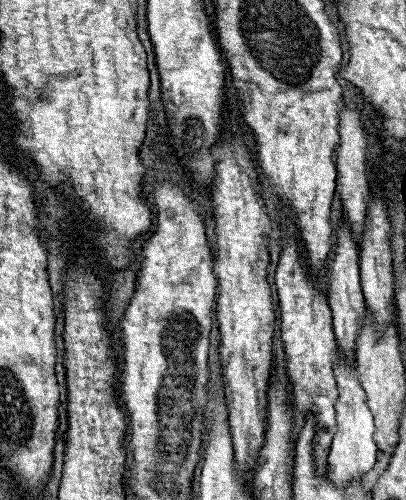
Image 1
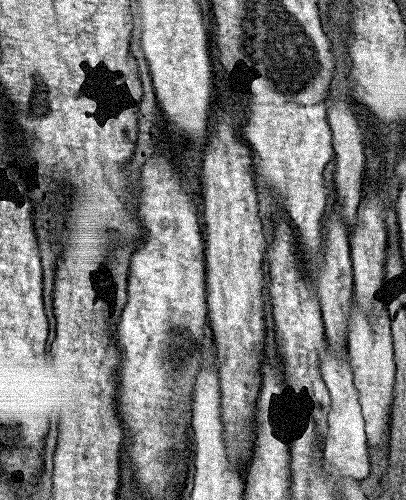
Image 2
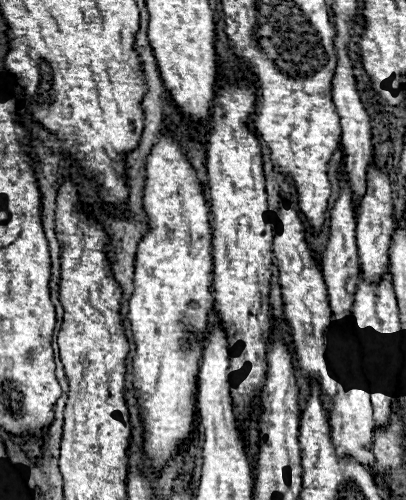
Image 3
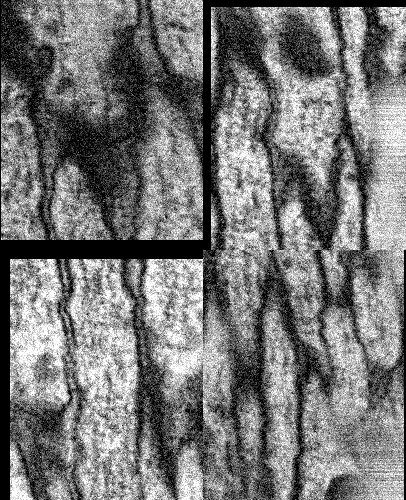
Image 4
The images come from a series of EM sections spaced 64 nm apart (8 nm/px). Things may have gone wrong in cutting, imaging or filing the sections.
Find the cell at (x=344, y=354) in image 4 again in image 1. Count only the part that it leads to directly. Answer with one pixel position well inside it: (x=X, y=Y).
(x=352, y=455)

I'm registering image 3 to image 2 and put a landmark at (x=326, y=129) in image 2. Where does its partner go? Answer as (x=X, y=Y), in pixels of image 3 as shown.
(x=333, y=117)

